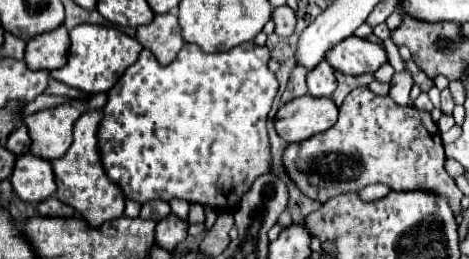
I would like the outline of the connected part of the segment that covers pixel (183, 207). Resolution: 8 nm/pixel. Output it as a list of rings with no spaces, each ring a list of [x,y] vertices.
[[[174,199],[169,202],[171,207],[171,213],[176,215],[182,220],[188,220],[188,213],[190,209],[190,203],[184,200]]]

